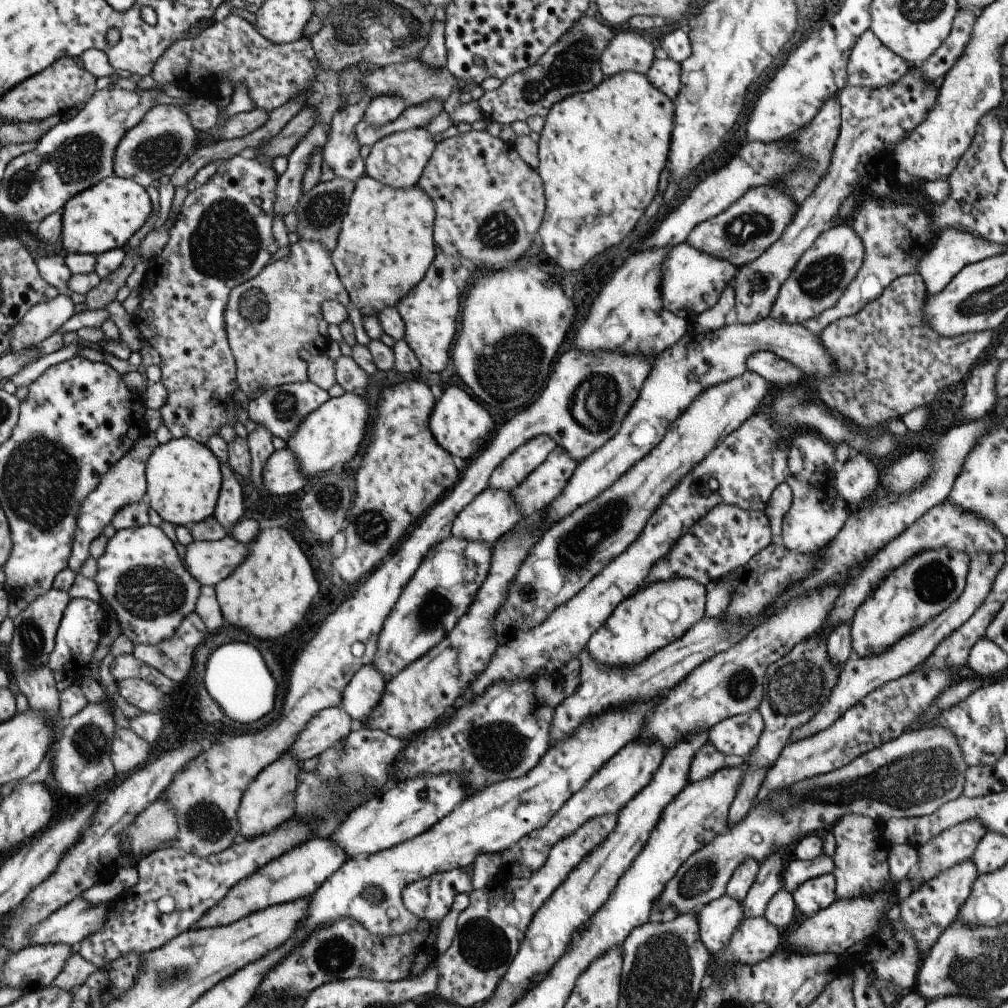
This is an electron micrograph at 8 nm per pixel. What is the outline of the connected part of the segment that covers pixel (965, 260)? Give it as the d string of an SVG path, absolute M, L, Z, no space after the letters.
M942 228L935 246L922 256L917 267L917 274L923 279L924 287L929 295L936 295L964 266L976 263L987 257L998 255L1005 251L1007 246L989 242L984 238L977 238L969 232L962 232L958 228Z

